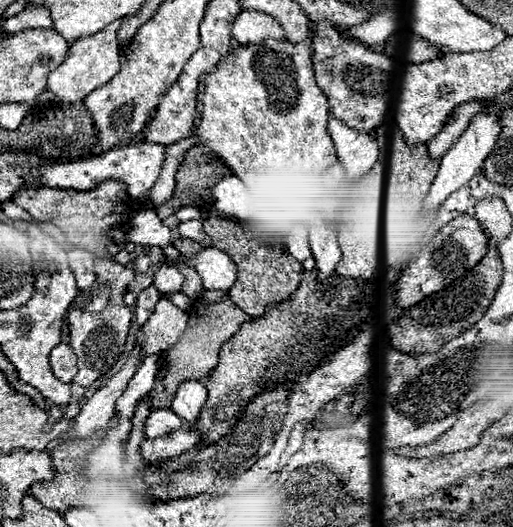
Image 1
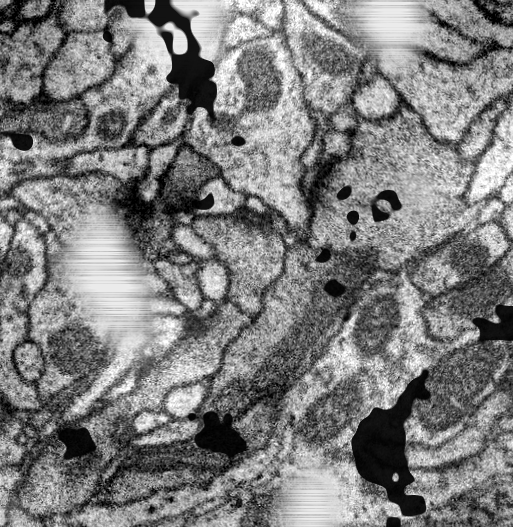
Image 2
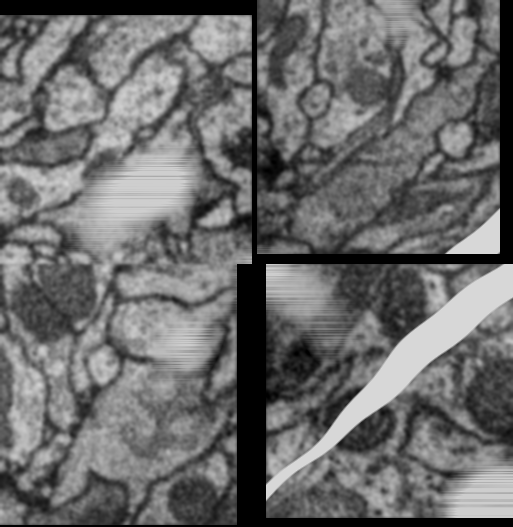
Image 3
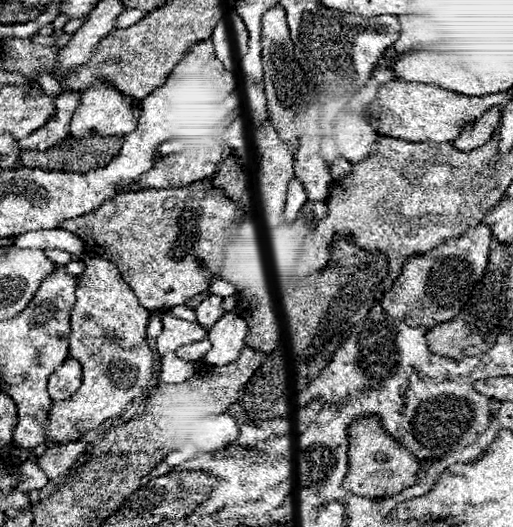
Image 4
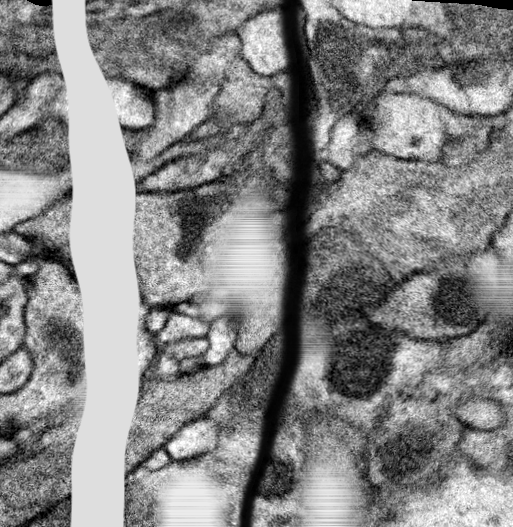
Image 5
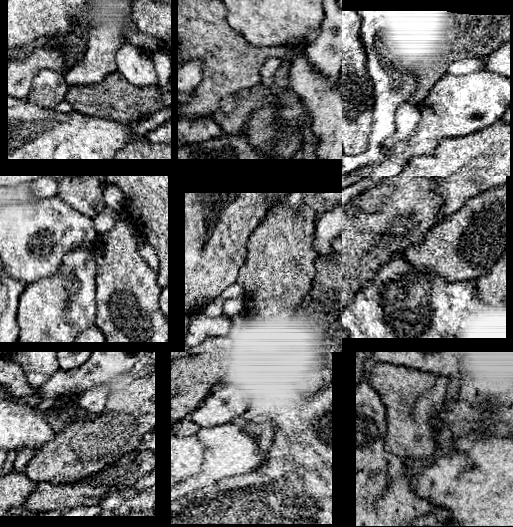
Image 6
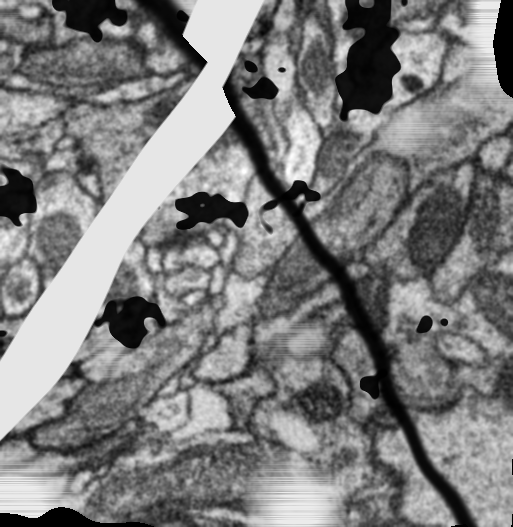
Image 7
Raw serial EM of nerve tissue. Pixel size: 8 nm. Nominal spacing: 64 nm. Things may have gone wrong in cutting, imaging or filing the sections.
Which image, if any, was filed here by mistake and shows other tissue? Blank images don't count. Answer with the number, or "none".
none

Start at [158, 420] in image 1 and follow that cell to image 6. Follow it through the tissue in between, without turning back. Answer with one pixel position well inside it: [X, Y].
[185, 428]

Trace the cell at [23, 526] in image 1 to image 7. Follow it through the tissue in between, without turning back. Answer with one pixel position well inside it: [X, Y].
[15, 451]

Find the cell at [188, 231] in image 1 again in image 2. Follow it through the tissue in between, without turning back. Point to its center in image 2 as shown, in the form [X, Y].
[183, 236]

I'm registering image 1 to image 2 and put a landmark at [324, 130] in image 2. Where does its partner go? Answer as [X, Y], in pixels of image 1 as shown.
[351, 149]

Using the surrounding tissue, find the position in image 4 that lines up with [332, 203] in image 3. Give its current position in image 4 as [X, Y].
[77, 501]

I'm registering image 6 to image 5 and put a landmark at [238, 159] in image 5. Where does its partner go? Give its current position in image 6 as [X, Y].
[239, 119]

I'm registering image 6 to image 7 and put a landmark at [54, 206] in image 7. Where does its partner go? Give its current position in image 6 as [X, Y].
[114, 276]

